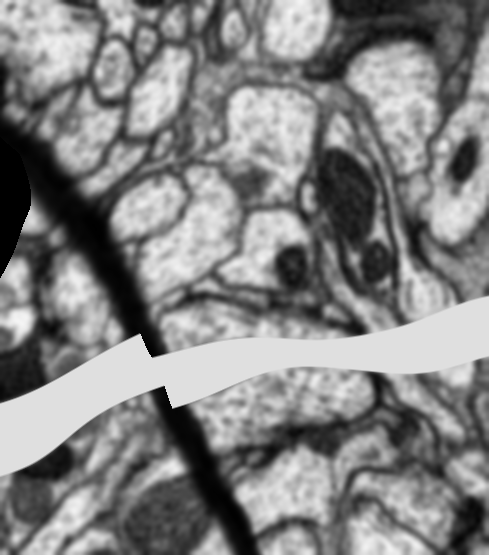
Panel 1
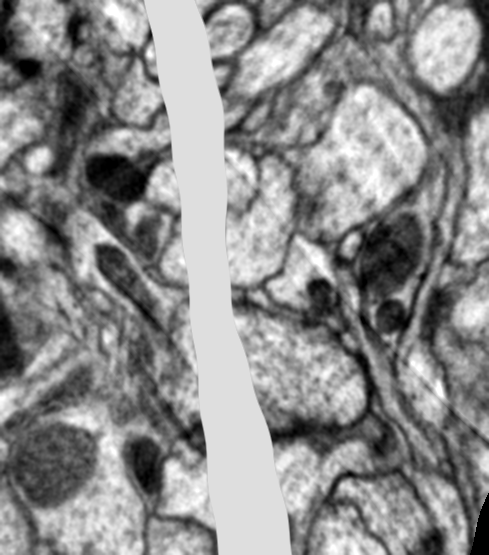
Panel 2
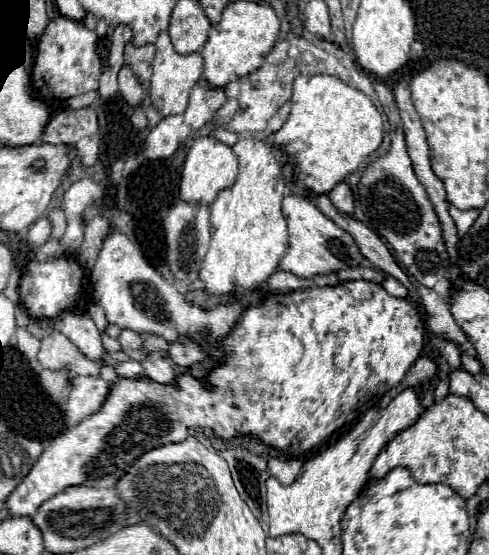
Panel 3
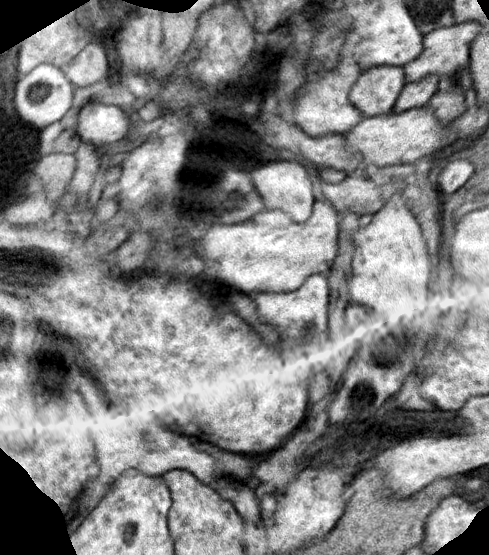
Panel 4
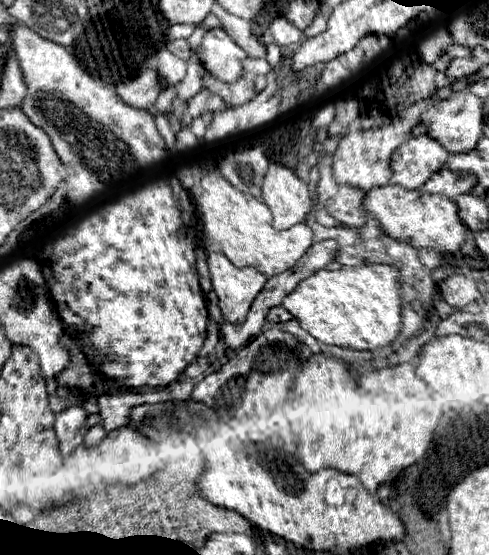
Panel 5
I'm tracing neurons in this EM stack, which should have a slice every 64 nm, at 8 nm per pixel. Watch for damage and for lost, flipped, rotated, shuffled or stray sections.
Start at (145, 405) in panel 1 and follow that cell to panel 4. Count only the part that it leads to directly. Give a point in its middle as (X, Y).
(78, 223)

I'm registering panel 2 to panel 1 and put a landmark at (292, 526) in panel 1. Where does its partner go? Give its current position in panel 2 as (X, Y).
(195, 530)

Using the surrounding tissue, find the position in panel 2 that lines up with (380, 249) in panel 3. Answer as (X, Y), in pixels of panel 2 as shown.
(355, 297)

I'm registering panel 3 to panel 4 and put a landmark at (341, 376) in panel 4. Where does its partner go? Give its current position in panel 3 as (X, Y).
(398, 266)

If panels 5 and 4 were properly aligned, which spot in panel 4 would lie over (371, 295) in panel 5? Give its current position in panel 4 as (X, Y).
(400, 233)

